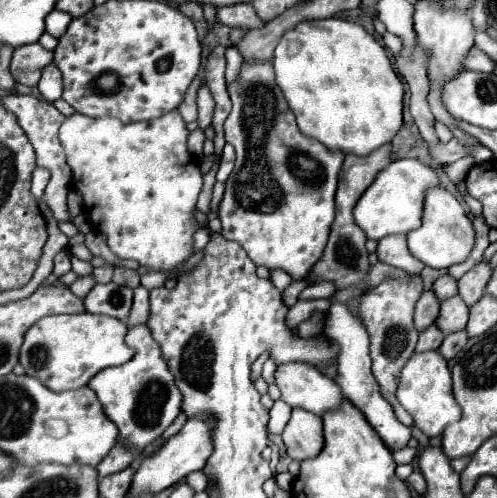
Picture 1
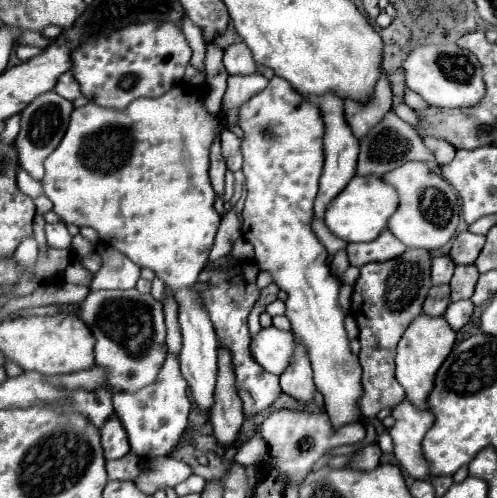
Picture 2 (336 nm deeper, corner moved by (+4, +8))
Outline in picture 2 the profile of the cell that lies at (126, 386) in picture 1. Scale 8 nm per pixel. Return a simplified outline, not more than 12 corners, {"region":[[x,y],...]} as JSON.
{"region":[[90,292],[76,314],[114,392],[154,384],[168,356],[162,304]]}

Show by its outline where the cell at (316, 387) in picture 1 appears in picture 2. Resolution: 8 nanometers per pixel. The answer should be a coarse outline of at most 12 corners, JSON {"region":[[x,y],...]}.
{"region":[[274,326],[252,340],[254,360],[280,376],[294,356],[294,334]]}

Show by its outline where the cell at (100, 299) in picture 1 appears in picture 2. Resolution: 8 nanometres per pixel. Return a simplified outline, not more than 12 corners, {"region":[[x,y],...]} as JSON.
{"region":[[106,244],[96,252],[104,260],[90,290],[128,290],[140,268]]}

